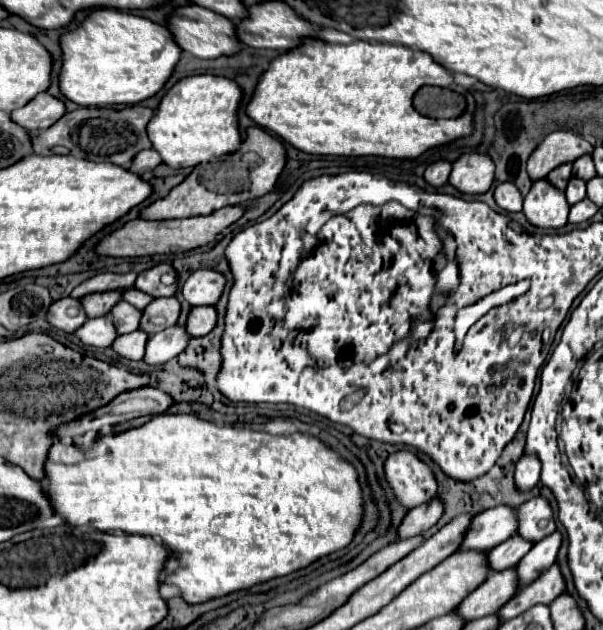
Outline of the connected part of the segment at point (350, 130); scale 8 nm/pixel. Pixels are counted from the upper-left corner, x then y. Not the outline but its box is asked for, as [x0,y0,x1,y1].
[245,37,471,159]

